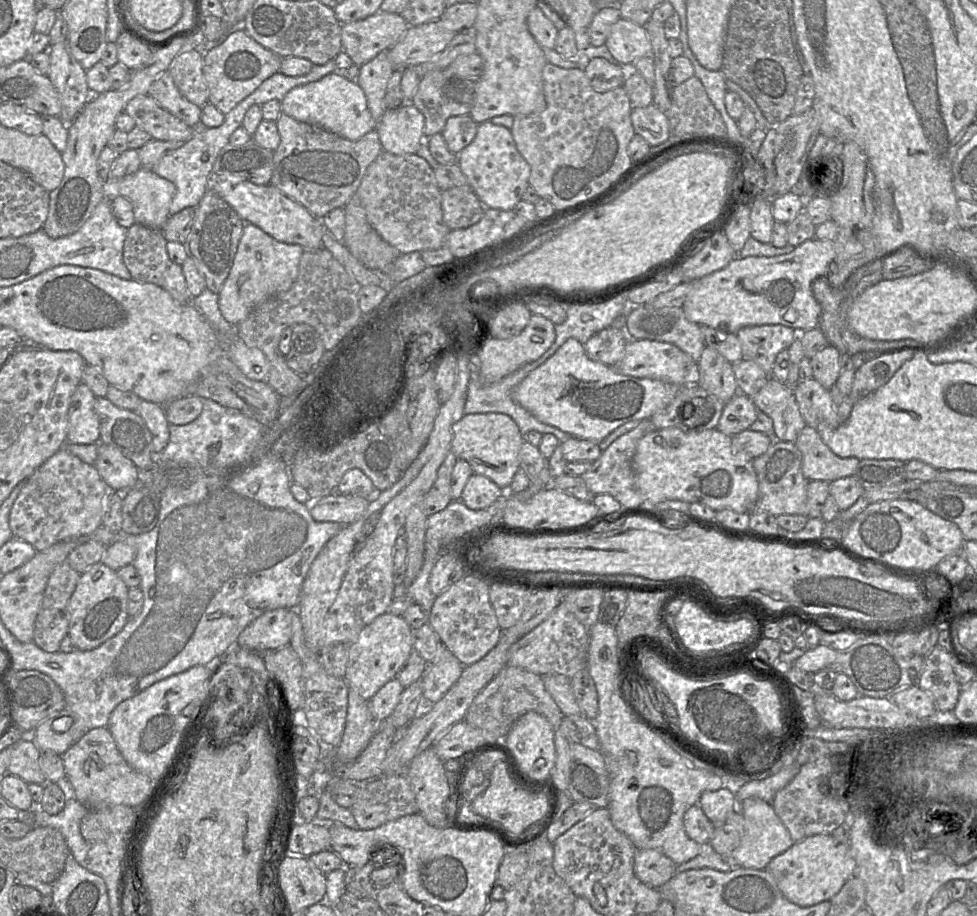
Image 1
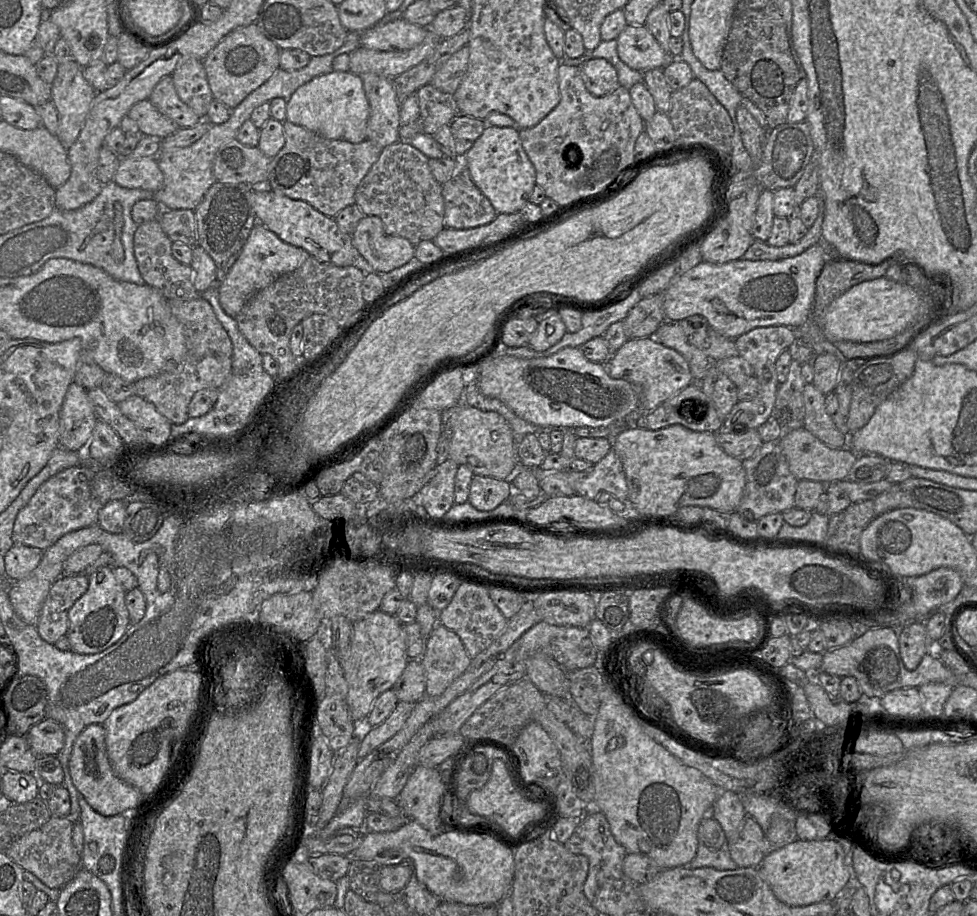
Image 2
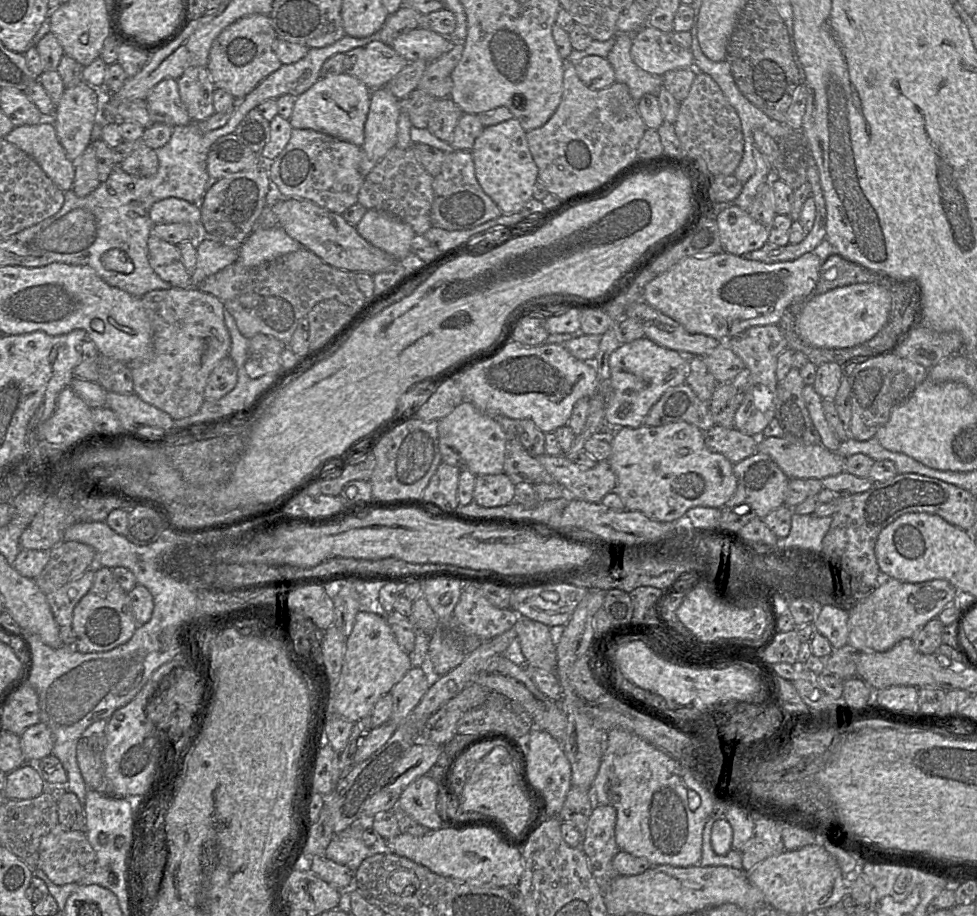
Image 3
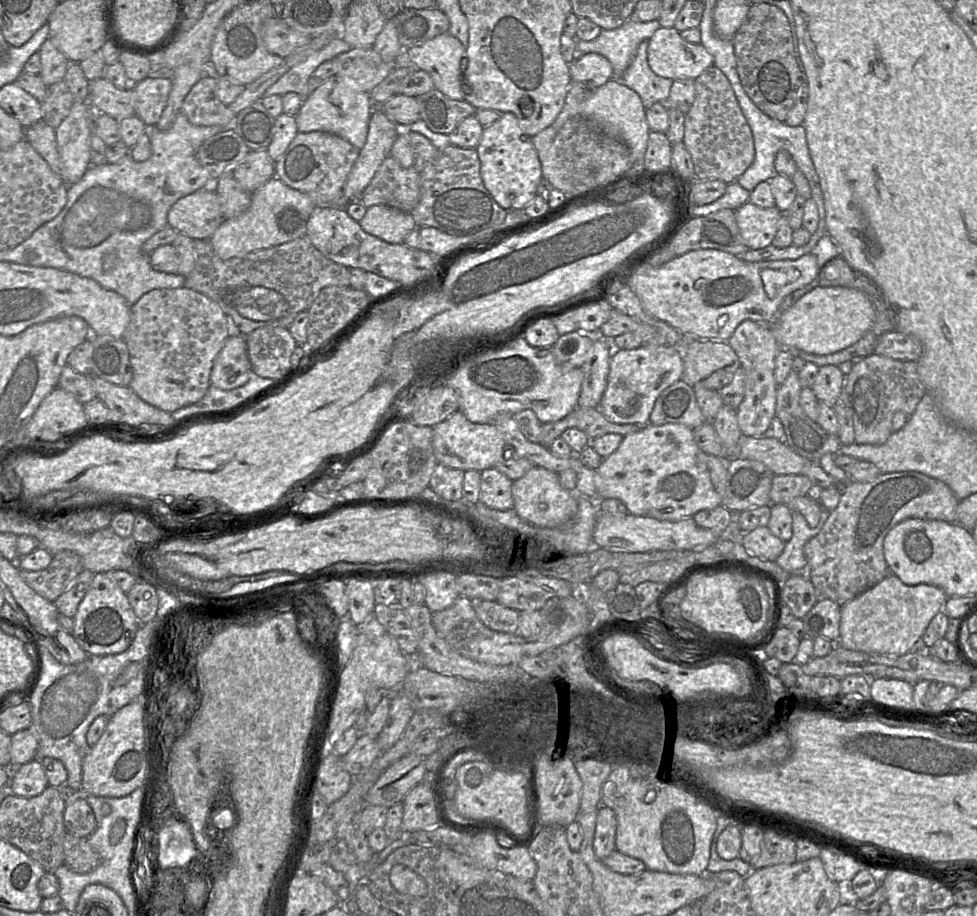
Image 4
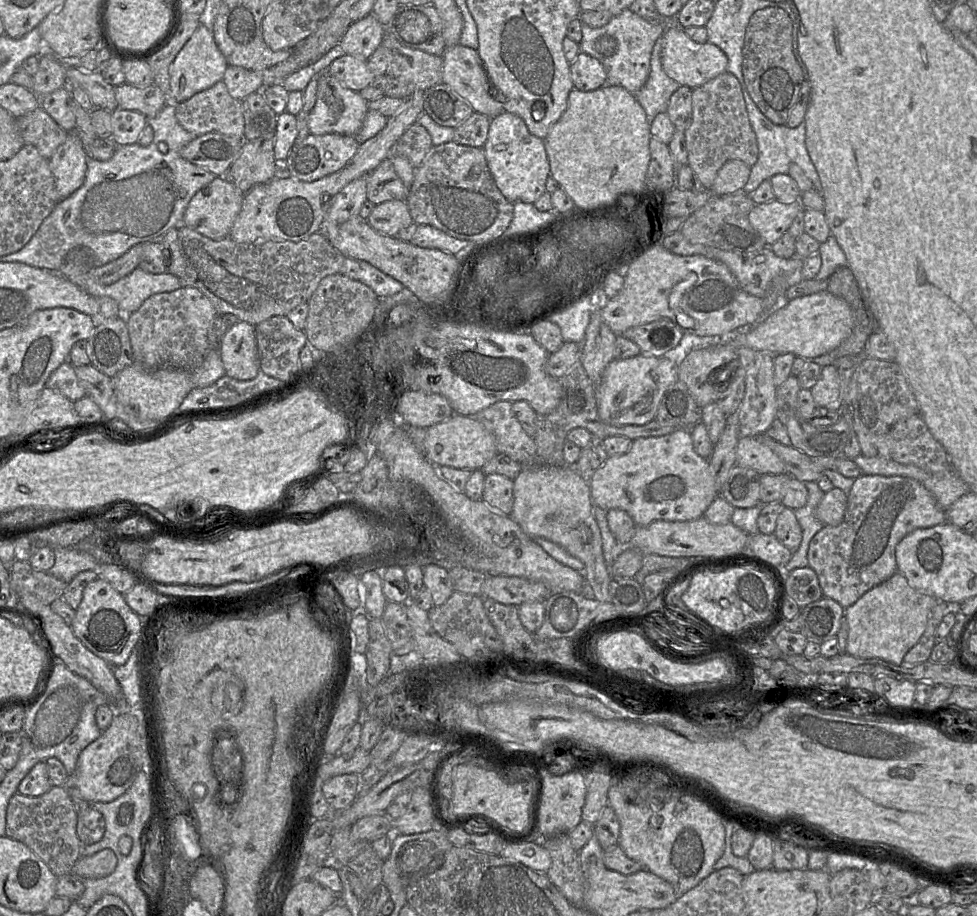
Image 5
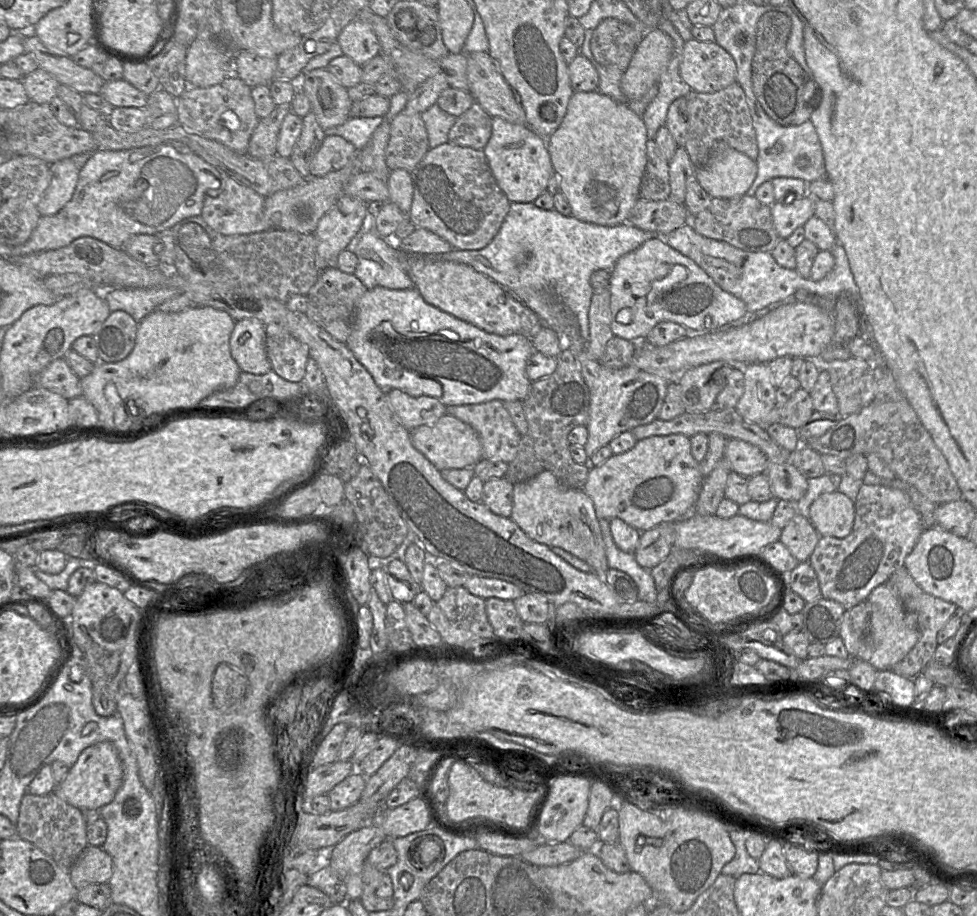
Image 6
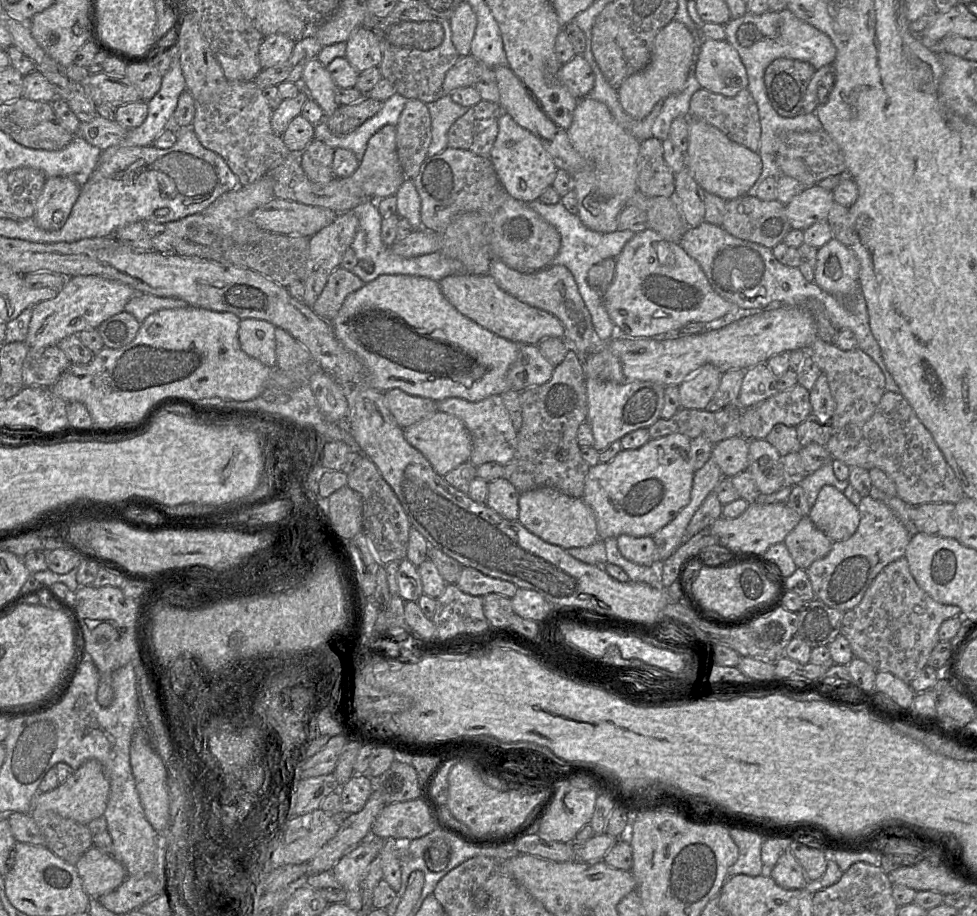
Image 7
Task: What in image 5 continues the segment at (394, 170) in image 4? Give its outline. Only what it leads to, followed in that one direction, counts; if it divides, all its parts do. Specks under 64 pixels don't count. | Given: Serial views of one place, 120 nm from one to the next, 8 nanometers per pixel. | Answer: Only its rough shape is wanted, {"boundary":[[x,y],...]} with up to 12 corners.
{"boundary":[[390,158],[367,175],[367,200],[374,205],[406,201],[409,188]]}

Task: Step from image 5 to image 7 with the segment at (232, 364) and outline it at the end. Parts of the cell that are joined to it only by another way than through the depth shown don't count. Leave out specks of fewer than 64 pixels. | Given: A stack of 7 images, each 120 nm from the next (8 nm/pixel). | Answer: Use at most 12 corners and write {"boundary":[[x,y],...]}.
{"boundary":[[240,320],[241,349],[276,367],[276,327]]}

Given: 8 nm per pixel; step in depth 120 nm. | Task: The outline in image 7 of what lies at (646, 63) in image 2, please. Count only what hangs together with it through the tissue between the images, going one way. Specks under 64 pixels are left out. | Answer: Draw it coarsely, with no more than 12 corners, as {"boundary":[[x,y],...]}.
{"boundary":[[726,40],[703,42],[695,64],[701,89],[734,97],[748,85]]}

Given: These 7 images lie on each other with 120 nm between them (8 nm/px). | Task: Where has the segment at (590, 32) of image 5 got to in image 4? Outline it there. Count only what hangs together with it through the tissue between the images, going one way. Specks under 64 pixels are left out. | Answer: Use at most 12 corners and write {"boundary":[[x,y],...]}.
{"boundary":[[629,19],[602,30],[592,41],[577,40],[577,54],[605,56],[621,75],[638,46],[661,26]]}

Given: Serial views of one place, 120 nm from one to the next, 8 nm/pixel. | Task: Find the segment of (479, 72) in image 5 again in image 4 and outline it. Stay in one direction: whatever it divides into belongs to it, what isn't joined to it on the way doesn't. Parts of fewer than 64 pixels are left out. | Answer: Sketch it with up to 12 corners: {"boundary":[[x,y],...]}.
{"boundary":[[440,34],[404,49],[416,69],[454,100],[464,100],[466,48]]}

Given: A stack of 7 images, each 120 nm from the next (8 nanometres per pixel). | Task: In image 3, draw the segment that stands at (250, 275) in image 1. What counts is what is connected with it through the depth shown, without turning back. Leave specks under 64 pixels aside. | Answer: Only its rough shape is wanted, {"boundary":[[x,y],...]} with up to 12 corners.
{"boundary":[[281,227],[255,228],[235,262],[256,267],[302,247]]}

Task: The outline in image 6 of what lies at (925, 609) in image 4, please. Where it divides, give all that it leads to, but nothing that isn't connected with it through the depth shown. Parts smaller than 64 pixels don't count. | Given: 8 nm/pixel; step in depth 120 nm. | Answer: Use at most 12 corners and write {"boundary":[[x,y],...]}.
{"boundary":[[889,580],[874,588],[856,658],[892,670],[920,637]]}

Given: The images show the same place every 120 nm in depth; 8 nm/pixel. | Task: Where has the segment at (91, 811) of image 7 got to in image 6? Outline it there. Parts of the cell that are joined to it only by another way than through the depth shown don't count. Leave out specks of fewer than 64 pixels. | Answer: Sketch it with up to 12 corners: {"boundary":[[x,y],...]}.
{"boundary":[[110,742],[84,749],[53,793],[80,809],[109,804],[123,783]]}

